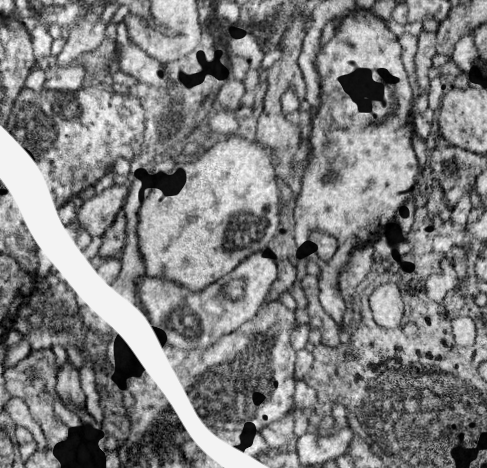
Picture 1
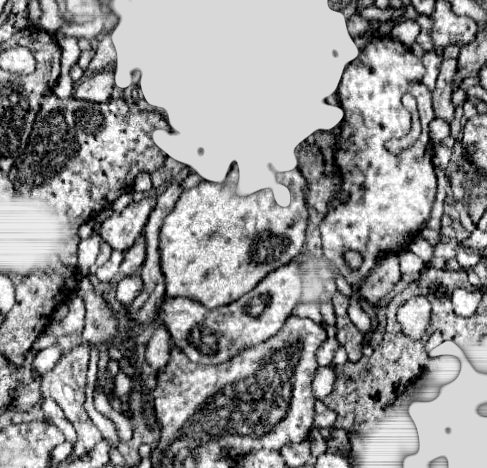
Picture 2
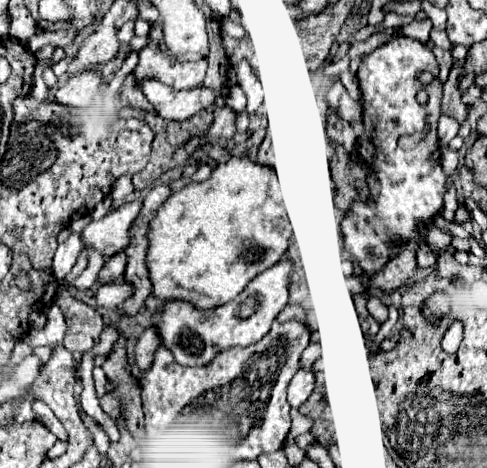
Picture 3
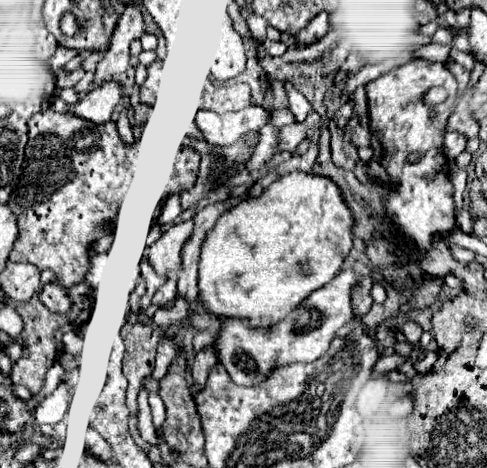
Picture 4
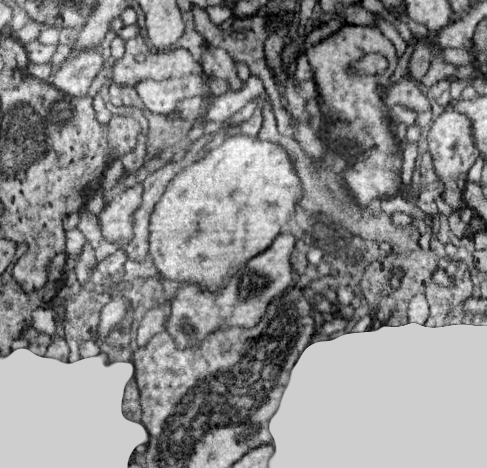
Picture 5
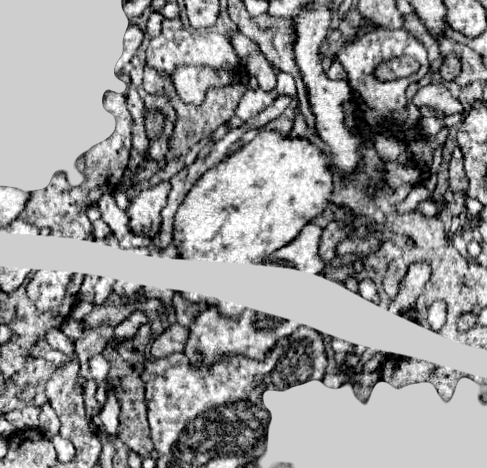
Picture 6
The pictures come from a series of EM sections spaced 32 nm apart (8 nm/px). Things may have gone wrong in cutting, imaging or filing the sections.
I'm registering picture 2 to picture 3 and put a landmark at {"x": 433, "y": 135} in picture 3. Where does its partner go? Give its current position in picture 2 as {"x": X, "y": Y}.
{"x": 422, "y": 138}

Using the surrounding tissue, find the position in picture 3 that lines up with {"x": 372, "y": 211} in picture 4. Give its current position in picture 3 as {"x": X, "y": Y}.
{"x": 360, "y": 188}

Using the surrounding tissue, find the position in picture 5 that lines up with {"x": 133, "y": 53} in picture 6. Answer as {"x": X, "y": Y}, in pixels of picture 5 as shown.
{"x": 98, "y": 75}

